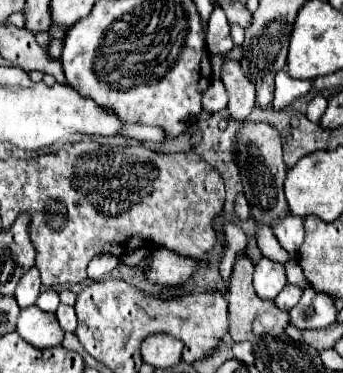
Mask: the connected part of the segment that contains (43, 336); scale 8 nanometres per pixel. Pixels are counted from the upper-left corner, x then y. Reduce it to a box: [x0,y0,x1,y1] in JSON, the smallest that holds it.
[17,305,63,349]

